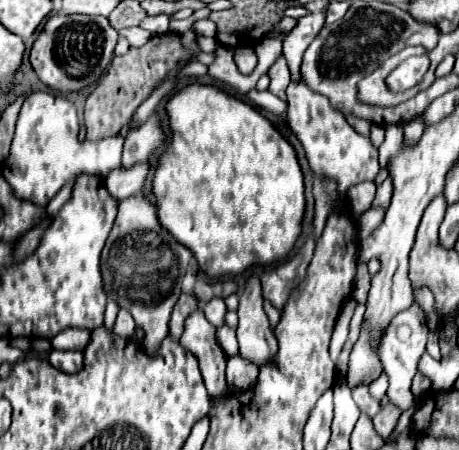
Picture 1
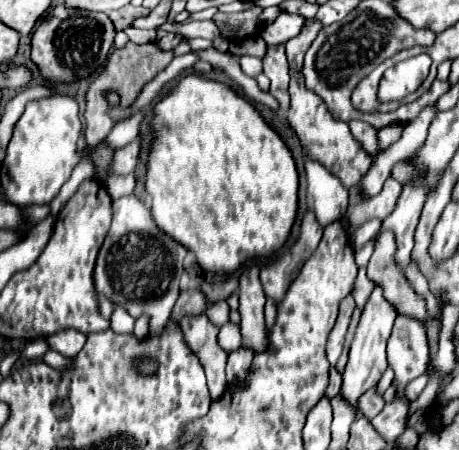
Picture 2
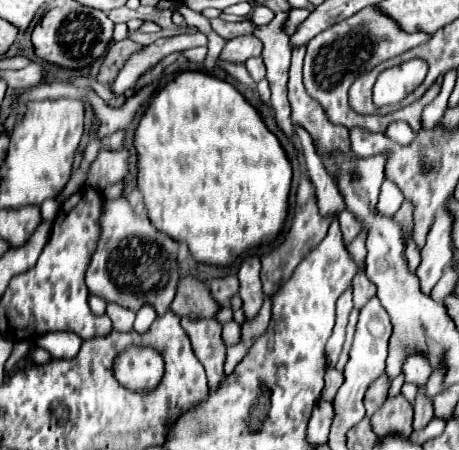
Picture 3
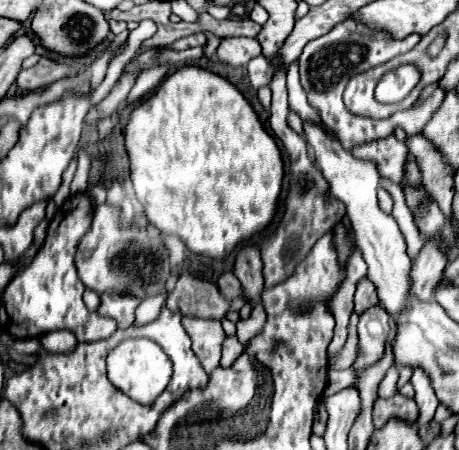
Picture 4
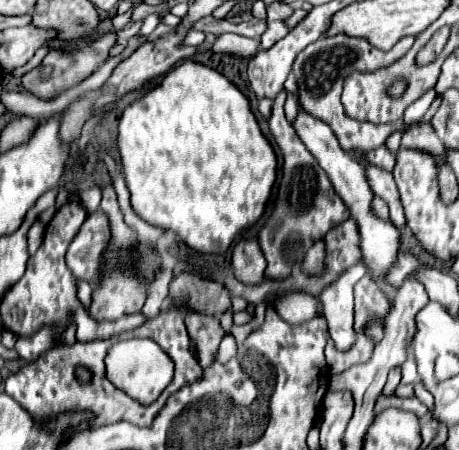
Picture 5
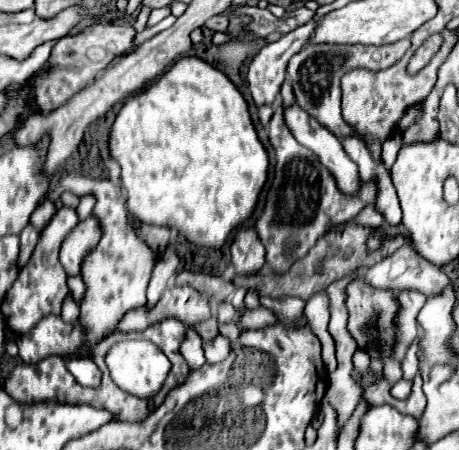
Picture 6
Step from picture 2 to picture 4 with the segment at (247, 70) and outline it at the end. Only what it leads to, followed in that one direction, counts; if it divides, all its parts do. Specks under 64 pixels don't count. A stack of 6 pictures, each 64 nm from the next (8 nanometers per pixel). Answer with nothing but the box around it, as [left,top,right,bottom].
[248,56,272,88]

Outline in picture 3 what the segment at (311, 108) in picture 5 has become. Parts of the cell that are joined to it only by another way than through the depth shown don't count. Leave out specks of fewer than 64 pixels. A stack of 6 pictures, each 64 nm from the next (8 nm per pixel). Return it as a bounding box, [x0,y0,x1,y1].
[304,4,440,132]

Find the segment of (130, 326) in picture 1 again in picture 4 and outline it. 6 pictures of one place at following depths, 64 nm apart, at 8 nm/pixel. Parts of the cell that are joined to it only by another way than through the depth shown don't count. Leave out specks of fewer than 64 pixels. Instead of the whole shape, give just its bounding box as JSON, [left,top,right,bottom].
[98,296,140,329]

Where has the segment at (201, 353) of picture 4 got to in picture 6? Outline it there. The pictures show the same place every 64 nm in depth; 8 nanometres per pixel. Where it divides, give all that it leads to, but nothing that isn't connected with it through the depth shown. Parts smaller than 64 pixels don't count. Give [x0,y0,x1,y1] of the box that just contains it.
[192,318,220,342]

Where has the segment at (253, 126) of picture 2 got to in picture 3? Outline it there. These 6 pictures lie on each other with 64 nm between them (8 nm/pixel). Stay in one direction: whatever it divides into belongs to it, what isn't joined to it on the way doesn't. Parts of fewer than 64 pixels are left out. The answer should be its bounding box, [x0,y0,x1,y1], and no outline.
[134,72,292,268]

